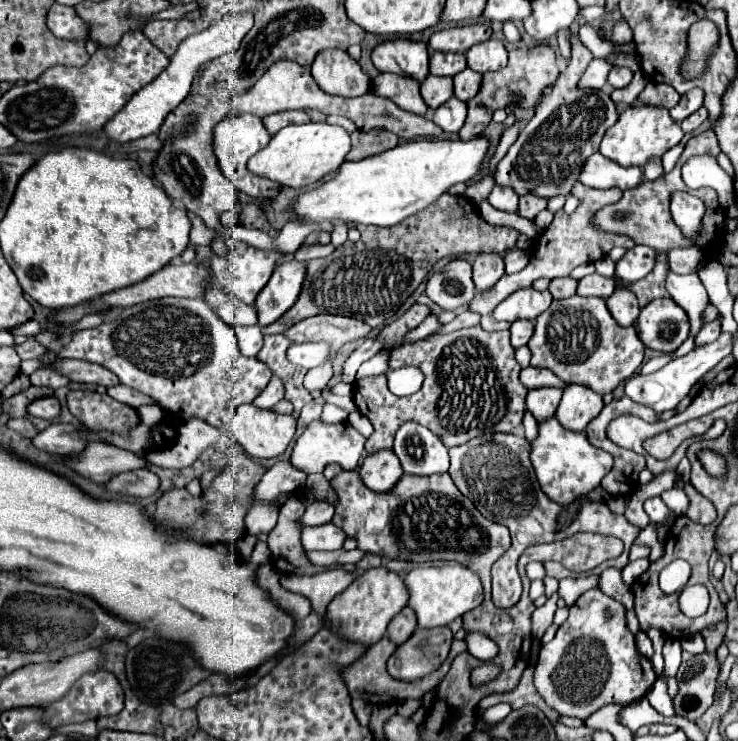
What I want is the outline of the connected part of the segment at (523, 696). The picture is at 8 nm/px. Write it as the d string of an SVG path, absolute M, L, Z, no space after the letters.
M531 664L525 668L525 672L523 672L523 676L521 676L521 682L517 684L515 690L511 690L511 692L507 692L507 694L491 694L491 696L485 696L485 698L479 702L479 704L481 704L481 712L483 712L485 708L493 706L493 704L499 704L499 702L507 702L507 704L511 704L513 708L521 708L521 706L525 706L525 704L533 704L533 706L541 708L543 714L545 714L551 722L557 722L557 720L559 720L559 712L547 708L547 706L543 704L545 700L537 694L537 690L535 690L535 686L533 686L533 666L531 666Z

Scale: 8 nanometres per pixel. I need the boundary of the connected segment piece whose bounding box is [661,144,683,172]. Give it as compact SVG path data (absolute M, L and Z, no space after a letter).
M677 144L675 148L671 148L671 150L667 150L665 154L663 154L663 168L665 168L665 172L669 172L675 164L677 164L677 160L679 160L679 156L683 154L683 146L681 144Z

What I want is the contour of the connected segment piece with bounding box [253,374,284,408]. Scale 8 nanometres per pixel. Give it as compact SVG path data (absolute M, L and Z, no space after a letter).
M273 374L271 380L269 380L269 384L267 384L267 386L261 390L261 394L253 400L253 404L255 404L257 408L271 408L271 406L277 402L277 394L275 394L275 379L277 379L281 387L284 388L282 381Z

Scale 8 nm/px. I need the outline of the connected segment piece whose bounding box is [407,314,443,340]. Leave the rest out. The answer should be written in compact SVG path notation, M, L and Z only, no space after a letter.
M429 314L413 332L409 332L409 340L421 340L421 338L425 338L427 334L433 334L433 332L437 332L437 330L441 330L443 328L443 324L441 324L441 320L439 320L439 314Z

